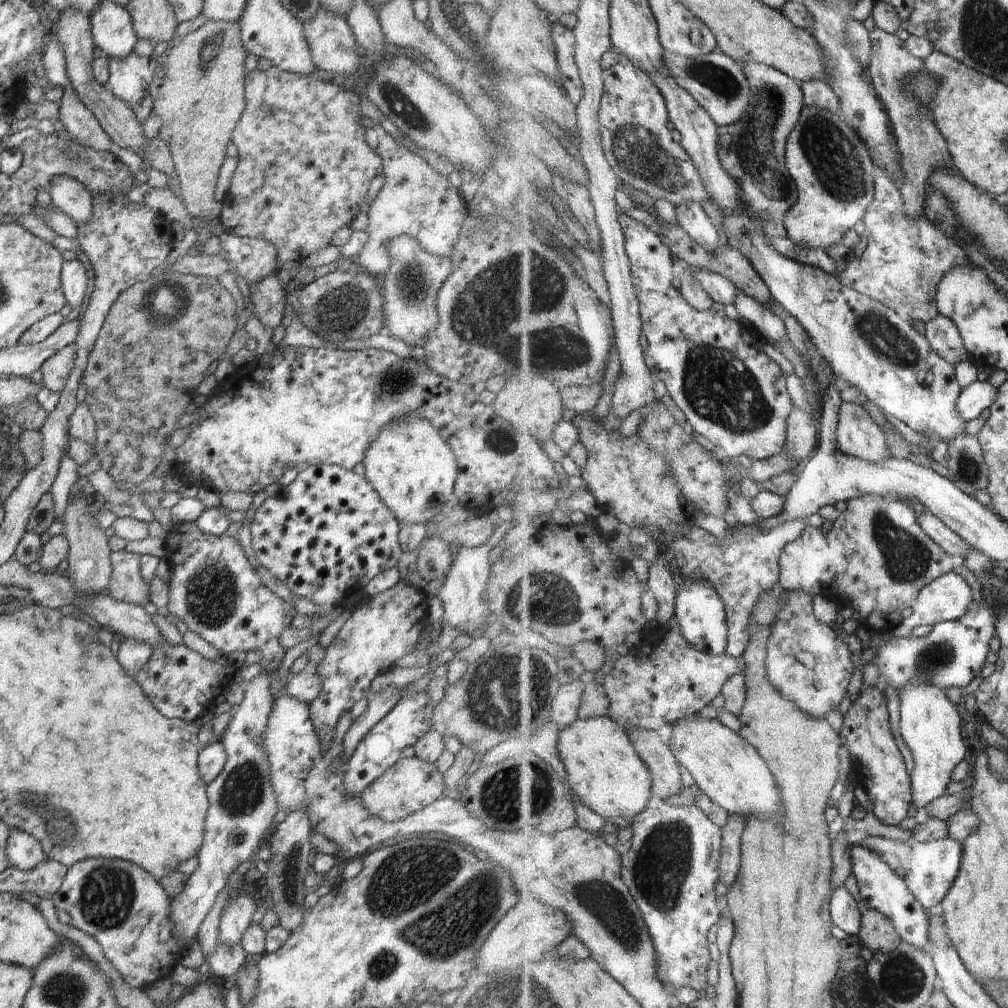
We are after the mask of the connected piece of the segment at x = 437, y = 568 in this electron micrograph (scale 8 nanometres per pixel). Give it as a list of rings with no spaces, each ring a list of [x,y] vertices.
[[[426,538],[419,549],[415,573],[424,584],[444,577],[448,566],[452,563],[449,545],[441,539]]]

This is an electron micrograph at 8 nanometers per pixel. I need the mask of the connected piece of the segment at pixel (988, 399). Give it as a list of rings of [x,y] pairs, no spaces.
[[[976,381],[963,390],[959,401],[959,410],[966,421],[982,416],[984,410],[990,409],[998,399],[1000,390],[992,382]]]

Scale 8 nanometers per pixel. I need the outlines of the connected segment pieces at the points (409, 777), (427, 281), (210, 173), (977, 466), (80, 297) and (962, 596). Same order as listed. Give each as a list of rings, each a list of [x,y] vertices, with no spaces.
[[[402,756],[394,767],[388,768],[359,795],[359,800],[371,816],[392,823],[406,819],[447,794],[443,774],[433,763],[425,762],[416,756]]]
[[[405,235],[390,240],[385,246],[390,254],[391,266],[386,275],[380,277],[384,287],[384,328],[390,330],[389,335],[404,341],[408,346],[423,345],[427,333],[437,328],[439,322],[435,301],[438,290],[450,275],[451,260],[430,255]]]
[[[223,21],[207,22],[191,34],[174,38],[168,48],[157,58],[154,79],[149,92],[153,101],[153,114],[162,121],[158,139],[168,147],[173,158],[175,174],[180,179],[181,197],[188,215],[210,220],[220,217],[223,203],[214,200],[220,168],[228,157],[227,148],[237,123],[245,110],[245,70],[247,54],[241,42],[239,24]]]
[[[966,434],[949,444],[953,482],[964,492],[974,497],[980,490],[991,484],[985,453],[978,435]]]
[[[77,259],[64,261],[61,271],[61,287],[66,303],[72,309],[78,308],[86,298],[88,276],[83,264]]]
[[[951,572],[920,592],[914,612],[908,618],[908,627],[910,630],[922,625],[936,627],[945,621],[962,620],[974,602],[974,592],[966,578]]]

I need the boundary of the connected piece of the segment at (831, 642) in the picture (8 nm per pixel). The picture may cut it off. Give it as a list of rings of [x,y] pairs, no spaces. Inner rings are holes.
[[[804,590],[788,592],[785,607],[771,628],[766,662],[769,682],[805,714],[826,719],[849,696],[848,686],[856,670],[851,645],[816,616],[814,596]]]

